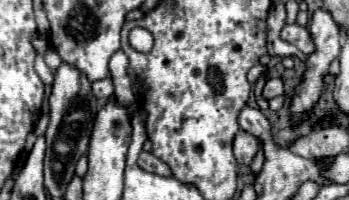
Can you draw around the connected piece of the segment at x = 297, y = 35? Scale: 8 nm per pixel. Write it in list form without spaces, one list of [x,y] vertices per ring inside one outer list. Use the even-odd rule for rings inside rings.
[[[296,23],[292,25],[284,25],[280,37],[292,45],[296,45],[304,55],[310,55],[314,51],[312,47],[312,39],[310,39],[310,33],[306,31],[306,27],[300,27]]]

